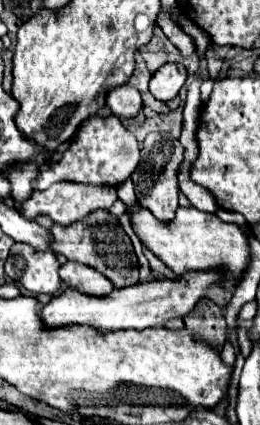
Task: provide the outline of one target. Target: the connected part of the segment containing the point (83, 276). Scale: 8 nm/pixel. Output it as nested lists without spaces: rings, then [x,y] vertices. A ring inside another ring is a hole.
[[[68,261],[60,267],[60,279],[70,285],[72,289],[86,293],[86,295],[108,295],[114,285],[104,277],[98,275],[98,271],[90,271],[90,267],[82,267],[82,263]]]

